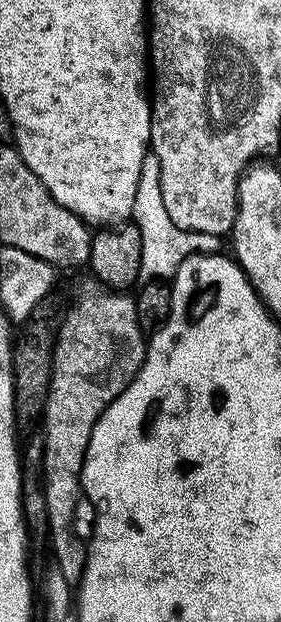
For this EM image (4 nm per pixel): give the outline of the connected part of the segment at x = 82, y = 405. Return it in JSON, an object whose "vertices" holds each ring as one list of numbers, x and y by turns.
{"vertices":[[95,287,99,289,83,289,79,293,79,298,72,303,67,309,67,314,62,314,61,320,57,325,55,334,55,350,53,351,53,359,51,360,51,382,47,388,47,402,43,408,43,416,41,418,41,426,43,425,43,509,47,512,47,525,51,528,51,551,55,555,54,566,61,571,61,575,65,575,65,579,72,587,78,586,79,580,83,578,83,568,87,562,86,544,75,534,75,508,81,502,81,478,83,475,83,460,85,459,85,451,89,447,89,435,93,435,93,427,97,423,97,419,101,419,101,415,105,411,105,407,109,407,109,403,113,403,113,399,117,399,117,395,121,395,121,391,125,391,125,387,129,387,129,383,139,373,140,367,147,354,148,338,145,331,141,327,141,323,137,319,137,307,135,306,135,298,127,291,112,291,106,287]]}

